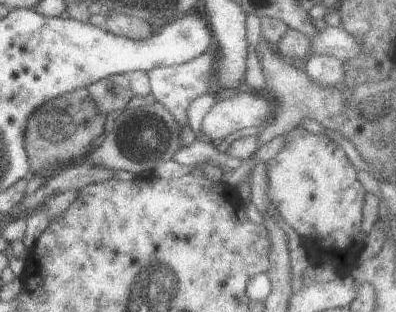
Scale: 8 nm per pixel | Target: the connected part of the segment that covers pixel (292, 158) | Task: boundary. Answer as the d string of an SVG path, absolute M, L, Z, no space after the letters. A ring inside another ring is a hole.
M297 125L283 134L281 149L274 155L271 154L265 162L265 175L267 175L267 197L276 210L277 218L299 235L309 252L309 263L319 267L327 265L337 275L347 275L358 263L358 255L366 236L359 227L362 198L366 191L357 180L357 171L345 157L343 149L325 135L313 134Z

